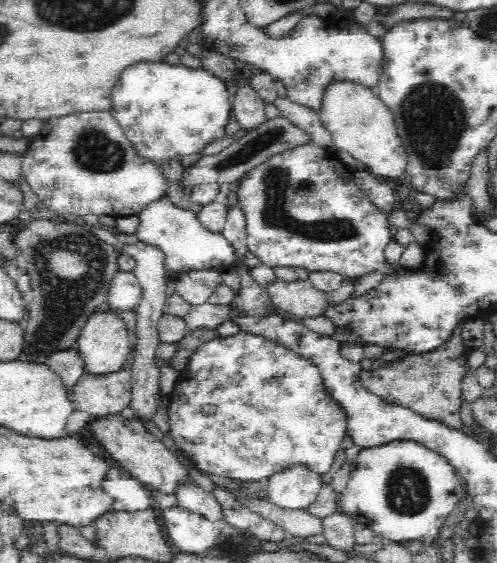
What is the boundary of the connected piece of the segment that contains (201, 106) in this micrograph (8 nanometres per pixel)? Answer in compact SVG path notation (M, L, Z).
M134 63L126 67L111 91L112 115L124 130L138 154L154 160L162 167L169 159L181 160L185 155L199 153L206 145L222 139L230 119L231 101L226 84L206 69L186 67L182 63Z

